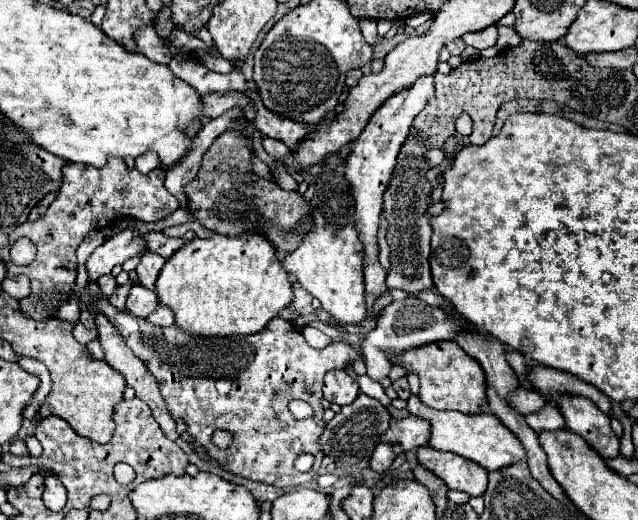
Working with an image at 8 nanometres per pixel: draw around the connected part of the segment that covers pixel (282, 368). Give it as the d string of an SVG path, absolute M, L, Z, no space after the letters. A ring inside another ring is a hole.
M105 296L97 302L97 308L115 324L127 346L157 378L173 420L185 422L193 440L217 460L223 470L279 488L301 486L317 476L323 460L317 438L325 428L321 406L323 376L332 369L345 369L347 362L361 358L355 348L345 342L331 342L323 350L315 350L301 332L283 318L273 318L259 334L205 338L185 334L177 326L153 326L149 320L117 310ZM291 400L309 402L313 416L295 420L287 408ZM217 428L233 432L233 444L227 450L219 450L211 444L211 434ZM303 452L315 456L309 472L299 472L293 466L295 458Z

